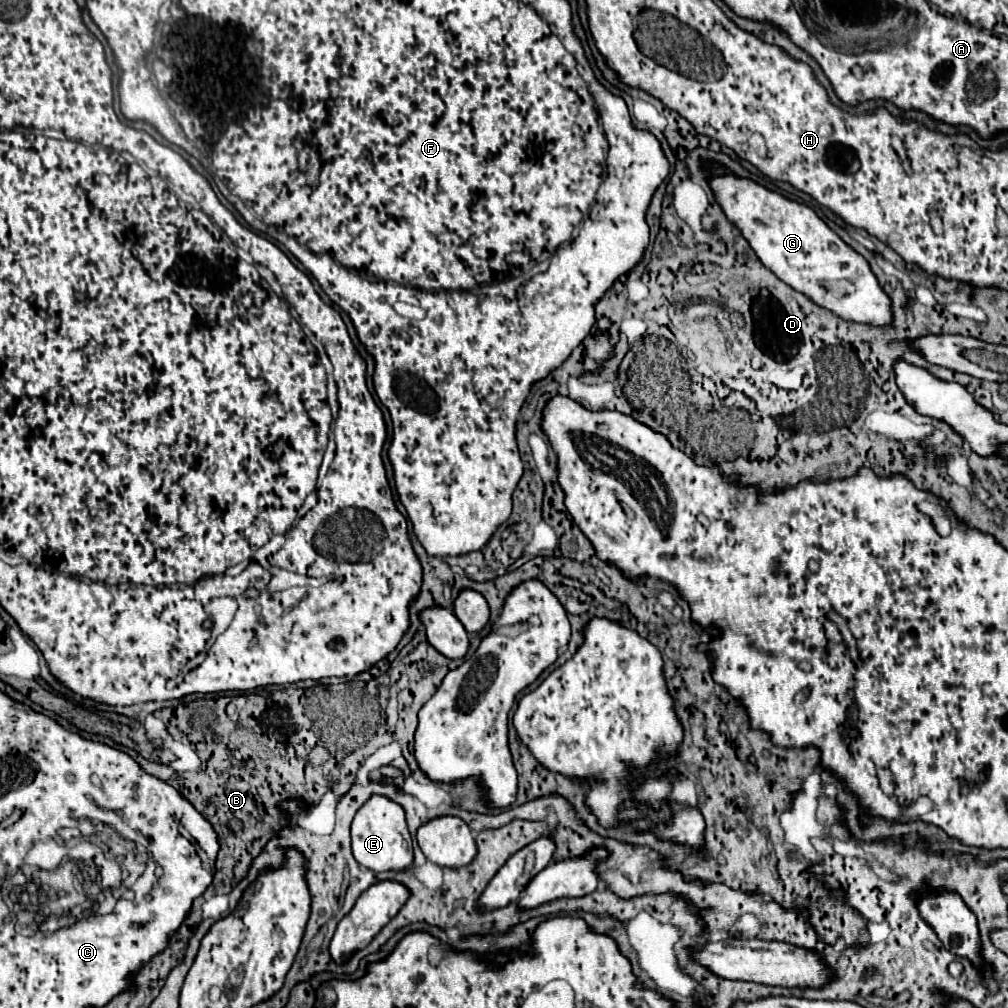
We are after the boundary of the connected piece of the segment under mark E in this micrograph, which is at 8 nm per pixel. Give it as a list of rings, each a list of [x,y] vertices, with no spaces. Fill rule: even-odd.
[[[373,796],[357,814],[351,826],[351,838],[353,838],[353,856],[355,860],[373,870],[373,872],[401,872],[407,870],[413,862],[413,846],[411,846],[411,834],[407,830],[405,812],[399,804],[385,796]]]

